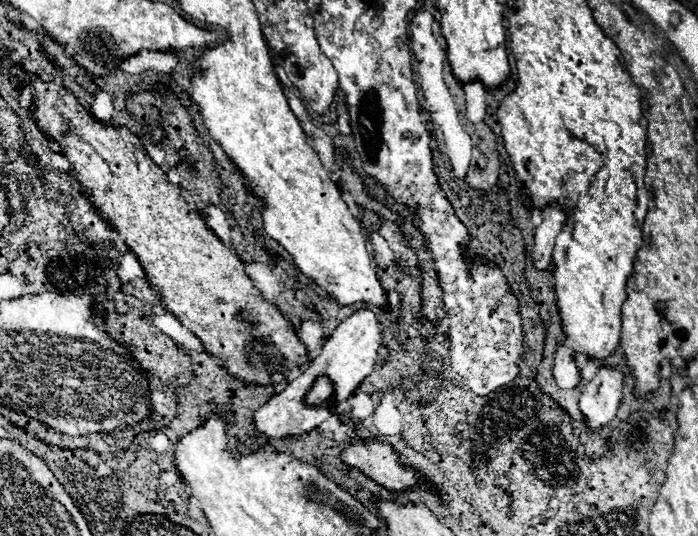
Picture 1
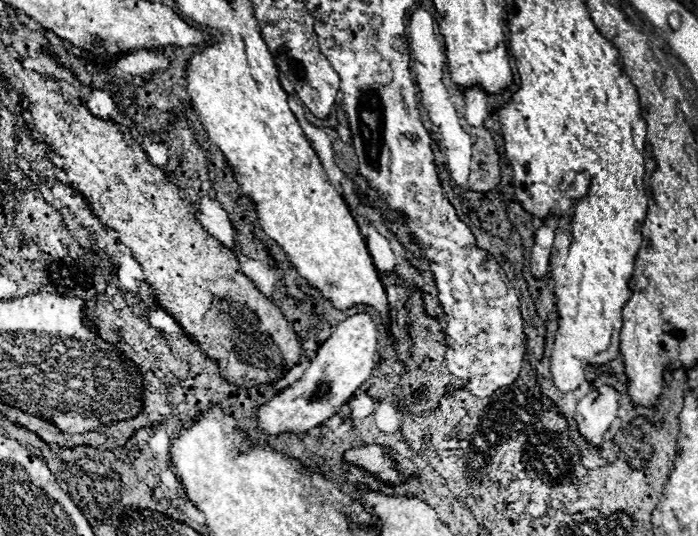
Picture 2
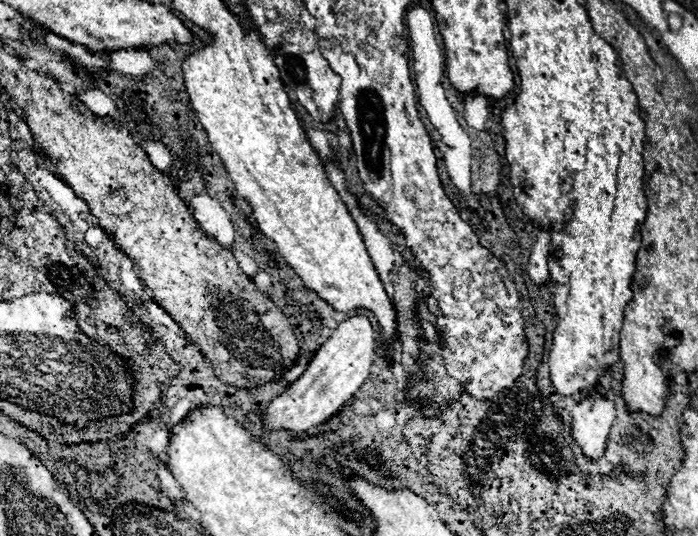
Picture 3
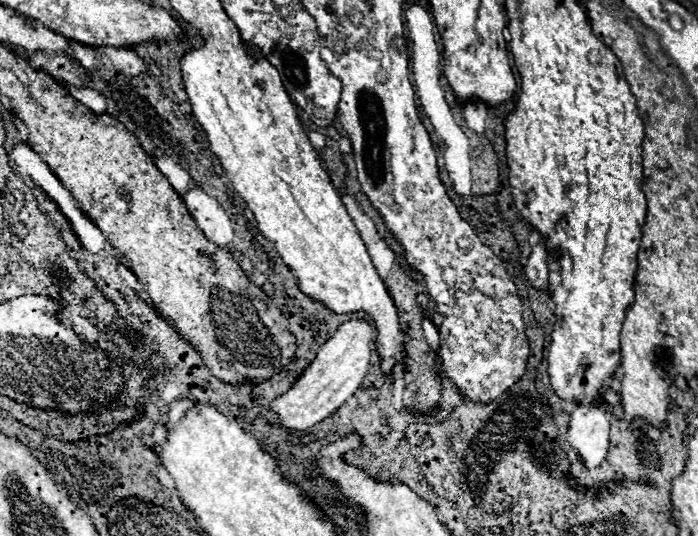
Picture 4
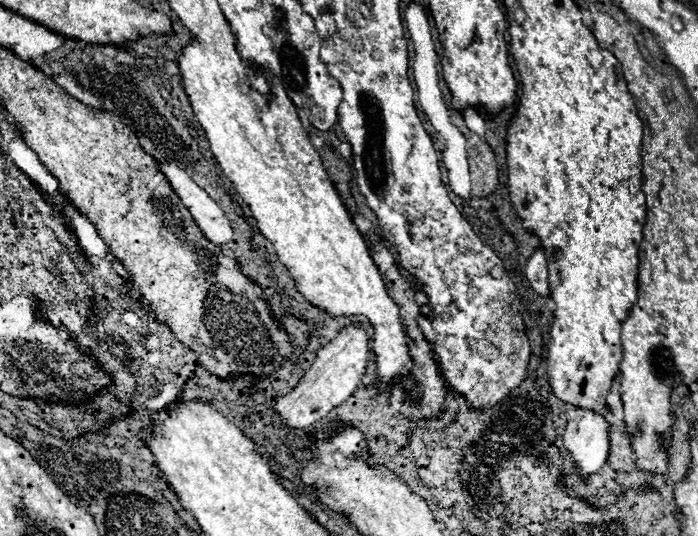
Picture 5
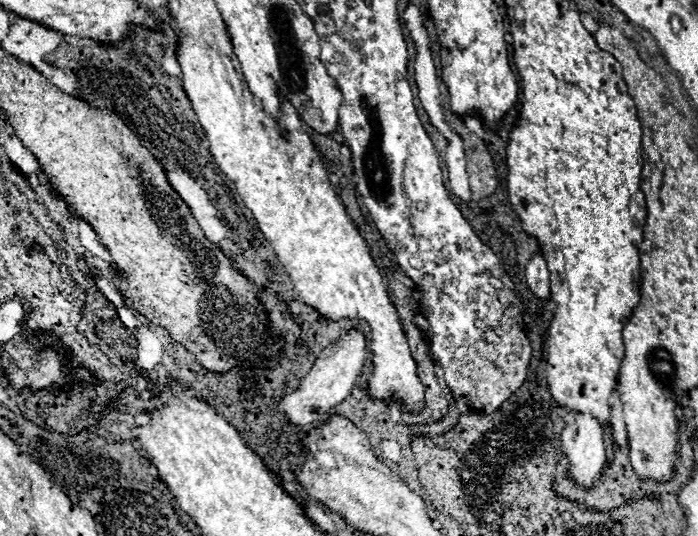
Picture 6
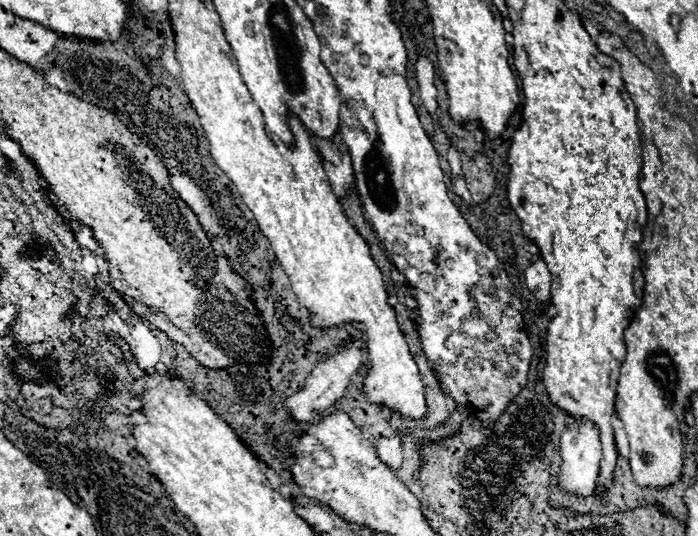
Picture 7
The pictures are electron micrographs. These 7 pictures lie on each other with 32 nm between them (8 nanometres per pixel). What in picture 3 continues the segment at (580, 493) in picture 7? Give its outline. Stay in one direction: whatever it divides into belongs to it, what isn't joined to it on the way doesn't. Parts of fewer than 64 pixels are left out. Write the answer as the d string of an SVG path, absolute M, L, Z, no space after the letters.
M596 392L576 406L570 436L582 448L584 456L592 460L600 460L604 456L610 424L614 418L616 408L614 402L606 398L606 392Z

